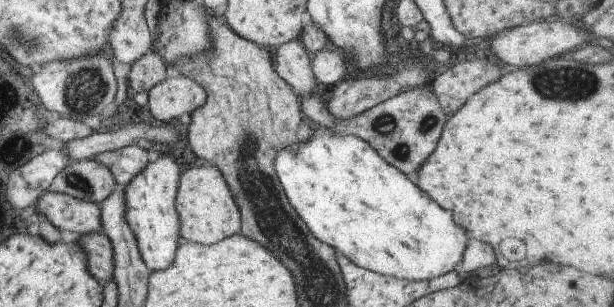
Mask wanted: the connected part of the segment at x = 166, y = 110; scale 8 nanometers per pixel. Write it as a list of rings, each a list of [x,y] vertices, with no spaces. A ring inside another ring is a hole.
[[[176,73],[147,90],[147,108],[159,122],[174,123],[177,116],[189,116],[203,102],[205,88],[199,82]]]

